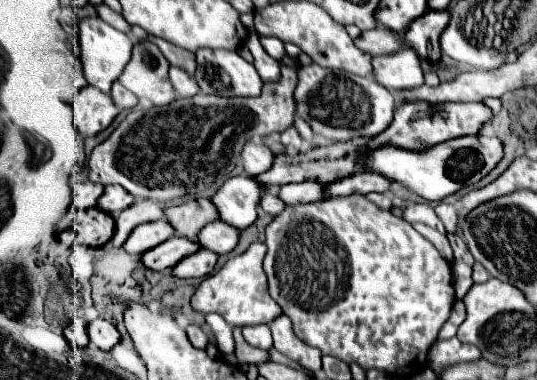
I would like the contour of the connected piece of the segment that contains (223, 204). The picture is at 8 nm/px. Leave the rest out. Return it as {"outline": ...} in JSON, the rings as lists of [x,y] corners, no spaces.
{"outline":[[[249,176],[229,178],[211,198],[217,204],[219,218],[235,228],[247,228],[257,220],[257,208],[265,186]]]}

